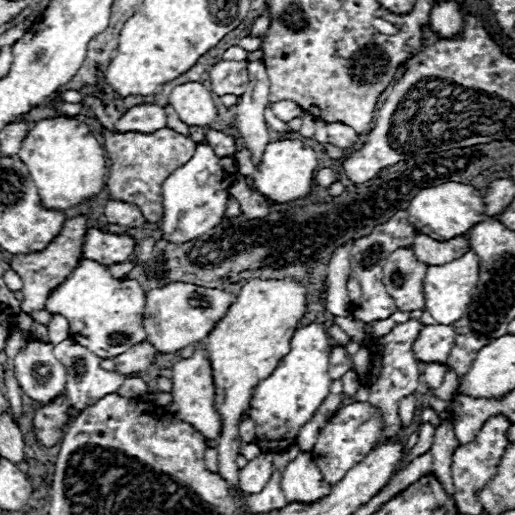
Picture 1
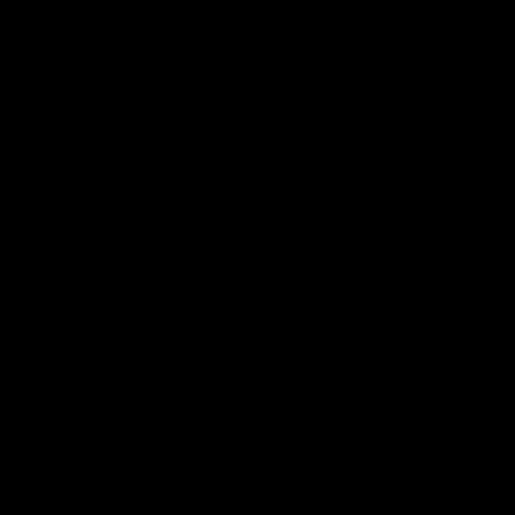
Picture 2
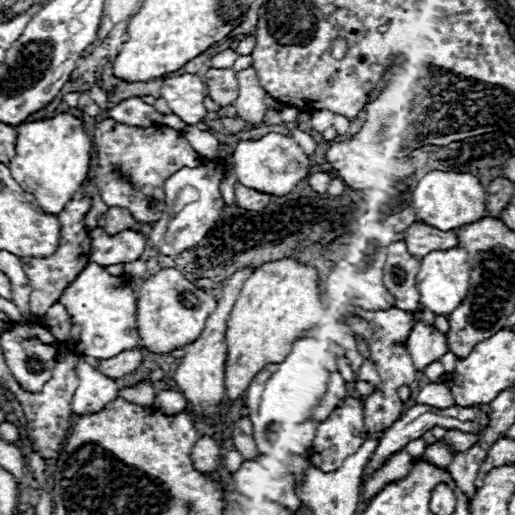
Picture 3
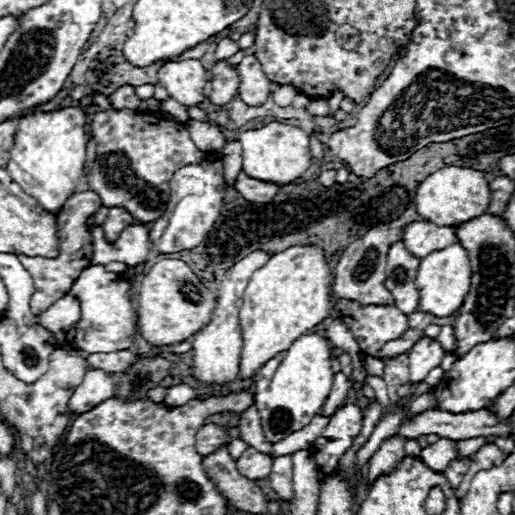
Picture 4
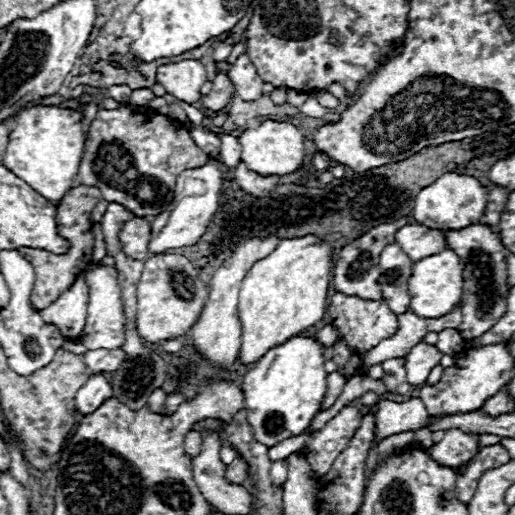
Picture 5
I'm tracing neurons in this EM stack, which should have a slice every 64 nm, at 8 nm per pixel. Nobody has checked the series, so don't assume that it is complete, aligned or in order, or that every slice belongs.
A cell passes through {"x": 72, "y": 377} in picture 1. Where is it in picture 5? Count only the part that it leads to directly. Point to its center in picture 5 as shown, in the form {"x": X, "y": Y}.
{"x": 93, "y": 395}

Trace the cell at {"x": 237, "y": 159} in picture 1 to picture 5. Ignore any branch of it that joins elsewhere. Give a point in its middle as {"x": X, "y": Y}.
{"x": 276, "y": 148}

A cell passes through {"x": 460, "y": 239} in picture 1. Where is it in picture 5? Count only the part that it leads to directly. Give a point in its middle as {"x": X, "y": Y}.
{"x": 419, "y": 241}

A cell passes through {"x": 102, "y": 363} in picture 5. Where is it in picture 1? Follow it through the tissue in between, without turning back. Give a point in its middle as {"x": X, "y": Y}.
{"x": 135, "y": 360}

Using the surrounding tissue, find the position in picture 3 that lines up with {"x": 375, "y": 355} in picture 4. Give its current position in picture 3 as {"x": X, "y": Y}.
{"x": 373, "y": 351}

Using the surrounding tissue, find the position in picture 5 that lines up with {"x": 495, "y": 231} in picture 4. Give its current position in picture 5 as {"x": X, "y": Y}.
{"x": 490, "y": 239}

